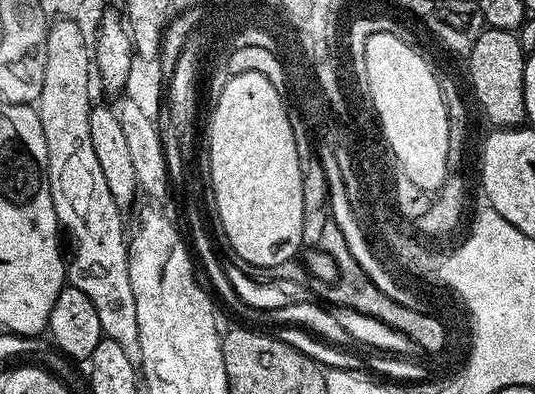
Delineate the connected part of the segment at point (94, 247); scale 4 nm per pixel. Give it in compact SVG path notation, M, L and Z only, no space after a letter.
M62 16L62 19L54 21L47 27L46 34L46 44L45 44L45 68L44 68L44 85L41 88L41 94L38 97L36 103L36 109L38 115L41 118L41 126L44 128L45 134L45 144L48 148L49 154L49 188L52 192L53 208L57 214L57 218L61 227L66 231L66 229L72 234L74 238L74 254L72 260L69 259L67 267L67 279L69 285L79 288L80 291L84 292L92 300L93 306L97 310L97 316L99 317L101 330L103 332L103 337L110 338L114 343L118 343L120 348L124 351L124 356L131 362L132 368L135 373L140 374L143 370L143 362L141 356L141 347L139 340L139 325L137 324L136 315L136 302L135 294L132 292L131 278L128 276L128 268L130 267L130 262L127 260L127 252L129 250L128 240L126 237L126 231L124 232L124 226L122 224L122 214L121 207L119 207L115 200L112 198L112 192L108 189L108 184L105 183L104 172L100 169L100 164L97 163L96 152L93 151L92 136L91 136L91 108L92 99L90 99L90 78L92 82L92 54L90 51L90 42L88 46L88 36L80 28L77 19Z

